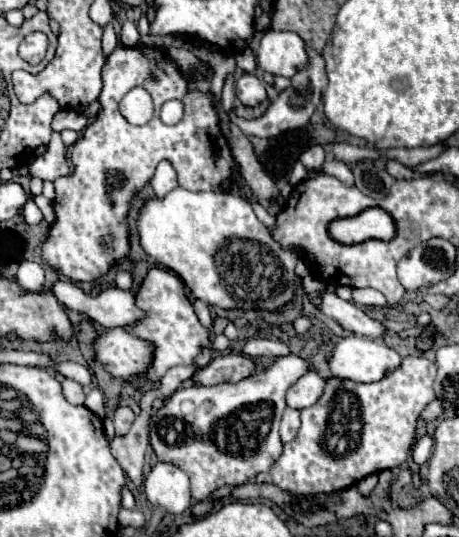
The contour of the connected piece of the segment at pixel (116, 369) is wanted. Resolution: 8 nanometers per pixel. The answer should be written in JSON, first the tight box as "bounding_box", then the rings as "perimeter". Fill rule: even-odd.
{"bounding_box":[94,329,152,379],"perimeter":[[[124,329],[104,331],[94,341],[96,359],[118,379],[144,377],[152,365],[152,343]]]}

